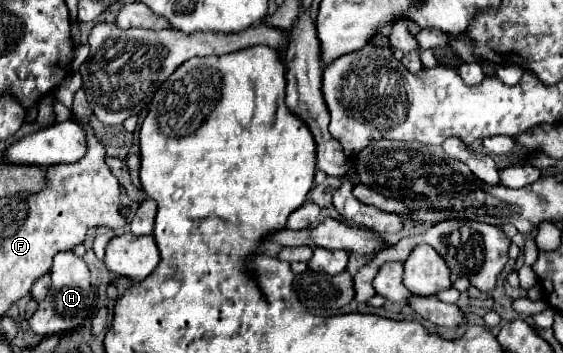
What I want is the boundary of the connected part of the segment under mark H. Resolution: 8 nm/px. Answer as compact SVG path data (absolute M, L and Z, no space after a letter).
M60 251L54 257L52 267L52 287L46 299L38 305L36 313L30 317L30 329L42 337L52 335L64 335L72 329L78 329L84 325L84 321L90 317L96 303L96 293L90 285L90 271L82 257L78 257L74 251Z

